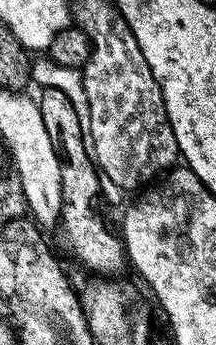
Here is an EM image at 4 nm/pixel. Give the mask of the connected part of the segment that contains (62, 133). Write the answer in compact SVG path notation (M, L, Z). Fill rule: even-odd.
M42 90L40 105L42 108L42 119L44 128L48 128L48 136L54 145L54 151L58 153L60 160L60 188L62 189L62 216L60 219L60 231L66 237L66 242L70 245L70 250L87 266L90 270L95 270L98 276L114 276L118 269L127 265L126 248L122 244L122 239L117 233L114 234L106 227L104 219L98 215L98 178L100 171L88 149L87 139L84 137L84 122L80 117L80 111L72 108L72 100L64 96L64 92L55 90Z

